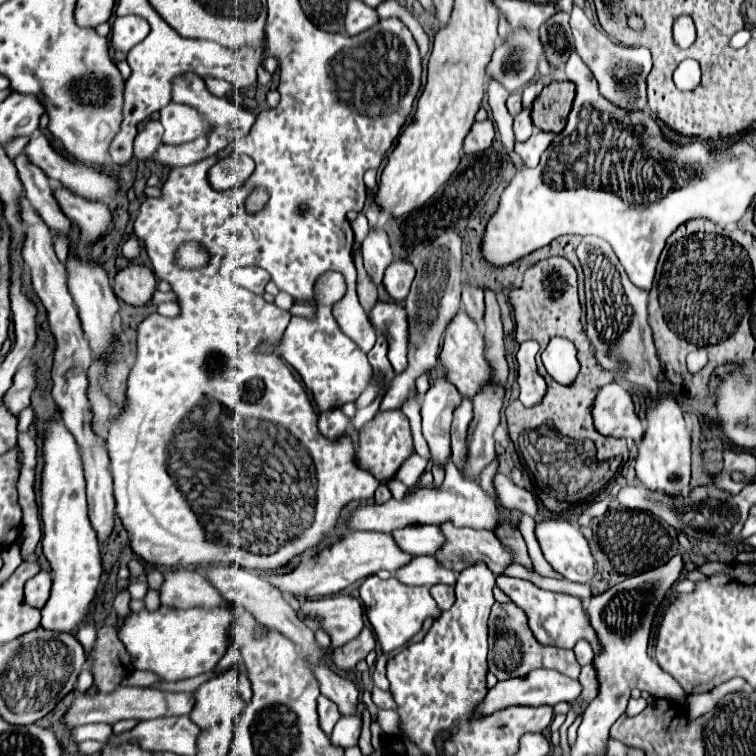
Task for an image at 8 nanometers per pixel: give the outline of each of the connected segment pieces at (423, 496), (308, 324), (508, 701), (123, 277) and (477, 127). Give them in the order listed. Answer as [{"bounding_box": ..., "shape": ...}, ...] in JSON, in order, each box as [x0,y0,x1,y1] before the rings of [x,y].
[{"bounding_box":[348,458,504,532],"shape":[[[448,458],[446,466],[446,478],[440,488],[424,488],[418,486],[414,492],[406,494],[404,500],[388,500],[386,504],[366,504],[358,506],[358,510],[350,516],[348,526],[354,530],[376,530],[376,532],[394,532],[404,526],[416,526],[416,524],[434,524],[440,526],[444,522],[452,522],[456,528],[474,528],[474,530],[492,530],[500,526],[504,520],[502,510],[498,508],[498,502],[492,498],[492,494],[484,494],[480,490],[480,484],[474,480],[462,478],[458,468],[454,466],[452,458]]]},{"bounding_box":[260,272,372,412],"shape":[[[338,272],[324,274],[316,284],[316,318],[306,320],[300,316],[292,316],[288,328],[284,330],[284,338],[276,344],[267,348],[265,344],[260,345],[261,352],[273,352],[288,362],[302,378],[304,386],[312,392],[312,398],[320,412],[342,408],[346,402],[356,400],[362,390],[368,386],[368,380],[372,376],[372,368],[368,364],[366,354],[358,348],[356,342],[352,342],[338,326],[338,322],[332,316],[332,304],[338,302],[346,292],[346,284],[343,276]]]},{"bounding_box":[478,670,580,714],"shape":[[[532,670],[532,674],[524,676],[524,678],[510,678],[504,682],[498,682],[494,688],[488,690],[488,696],[484,698],[484,702],[480,704],[478,712],[480,714],[490,714],[496,712],[504,706],[554,706],[558,702],[574,702],[580,694],[580,682],[572,680],[556,670]]]},{"bounding_box":[114,264,156,306],"shape":[[[128,264],[114,276],[114,294],[132,306],[144,306],[150,302],[156,290],[156,278],[152,268],[142,264]]]},{"bounding_box":[464,120,494,154],"shape":[[[490,120],[474,122],[472,130],[464,140],[464,154],[476,154],[480,150],[486,150],[492,144],[492,138],[494,138],[494,126]]]}]

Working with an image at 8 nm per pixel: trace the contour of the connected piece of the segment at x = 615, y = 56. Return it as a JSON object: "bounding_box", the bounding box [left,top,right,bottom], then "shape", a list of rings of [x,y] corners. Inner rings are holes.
{"bounding_box":[570,4,652,112],"shape":[[[576,4],[570,14],[570,26],[572,26],[572,34],[574,34],[576,52],[582,58],[582,62],[592,70],[592,74],[598,82],[600,94],[604,98],[608,98],[608,102],[612,102],[614,106],[620,106],[622,110],[650,112],[648,102],[646,102],[646,76],[652,70],[652,54],[646,48],[628,48],[628,46],[622,46],[622,44],[610,40],[586,18],[584,10]]]}

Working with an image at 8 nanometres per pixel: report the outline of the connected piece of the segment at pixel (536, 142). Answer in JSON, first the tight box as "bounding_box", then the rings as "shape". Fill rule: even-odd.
{"bounding_box":[514,130,552,168],"shape":[[[534,130],[534,134],[526,142],[516,142],[514,144],[514,152],[522,158],[522,164],[526,168],[536,168],[542,152],[550,146],[550,142],[552,142],[552,134],[550,132]]]}

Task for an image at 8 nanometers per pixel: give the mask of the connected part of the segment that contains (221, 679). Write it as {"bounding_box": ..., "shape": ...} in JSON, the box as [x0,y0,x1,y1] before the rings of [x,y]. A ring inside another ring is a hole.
{"bounding_box":[190,668,246,730],"shape":[[[232,668],[212,678],[210,682],[202,684],[194,692],[196,708],[190,714],[192,722],[196,722],[202,730],[222,722],[232,724],[232,720],[236,720],[246,706],[246,702],[240,698],[236,690],[236,678],[238,678],[238,670]]]}

